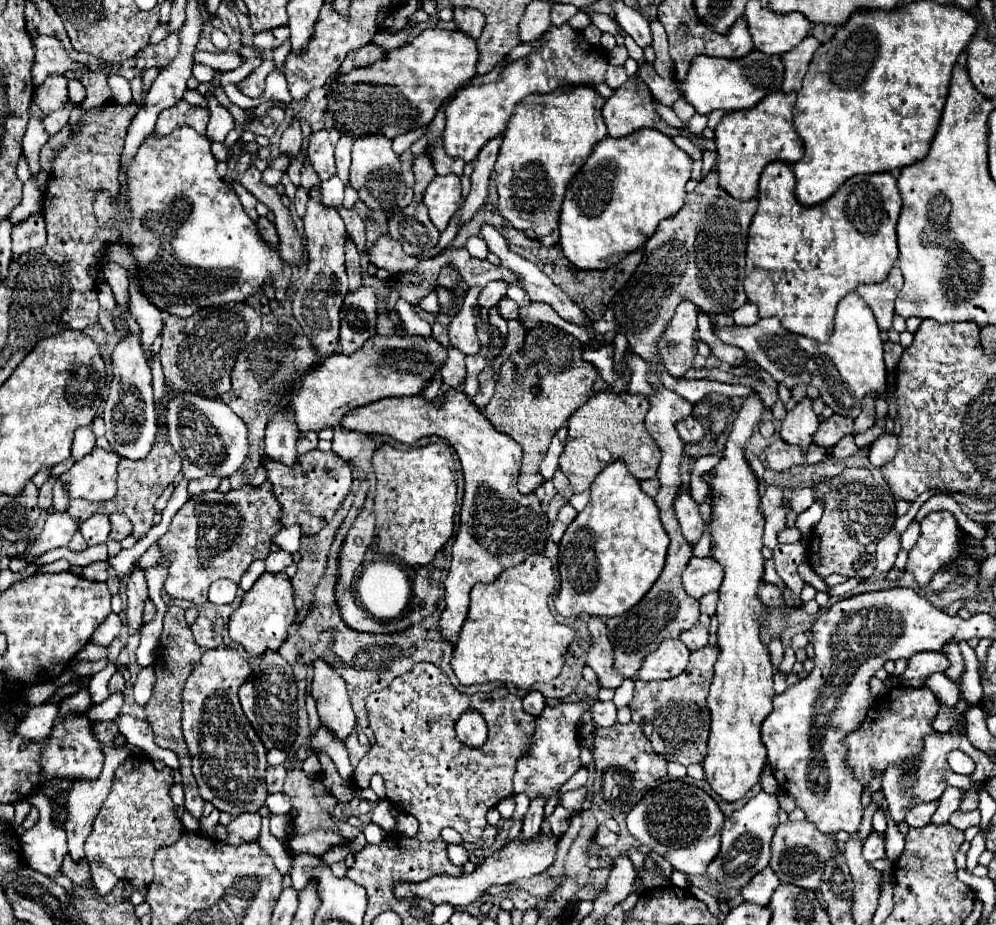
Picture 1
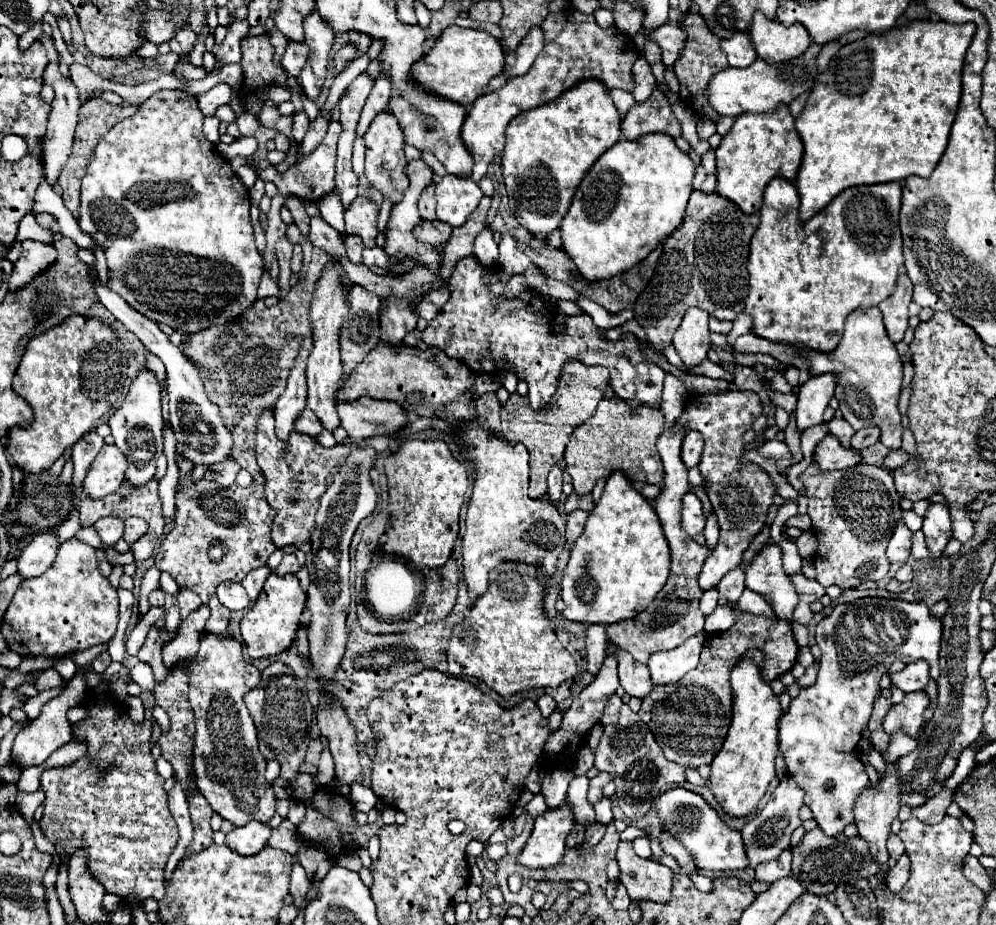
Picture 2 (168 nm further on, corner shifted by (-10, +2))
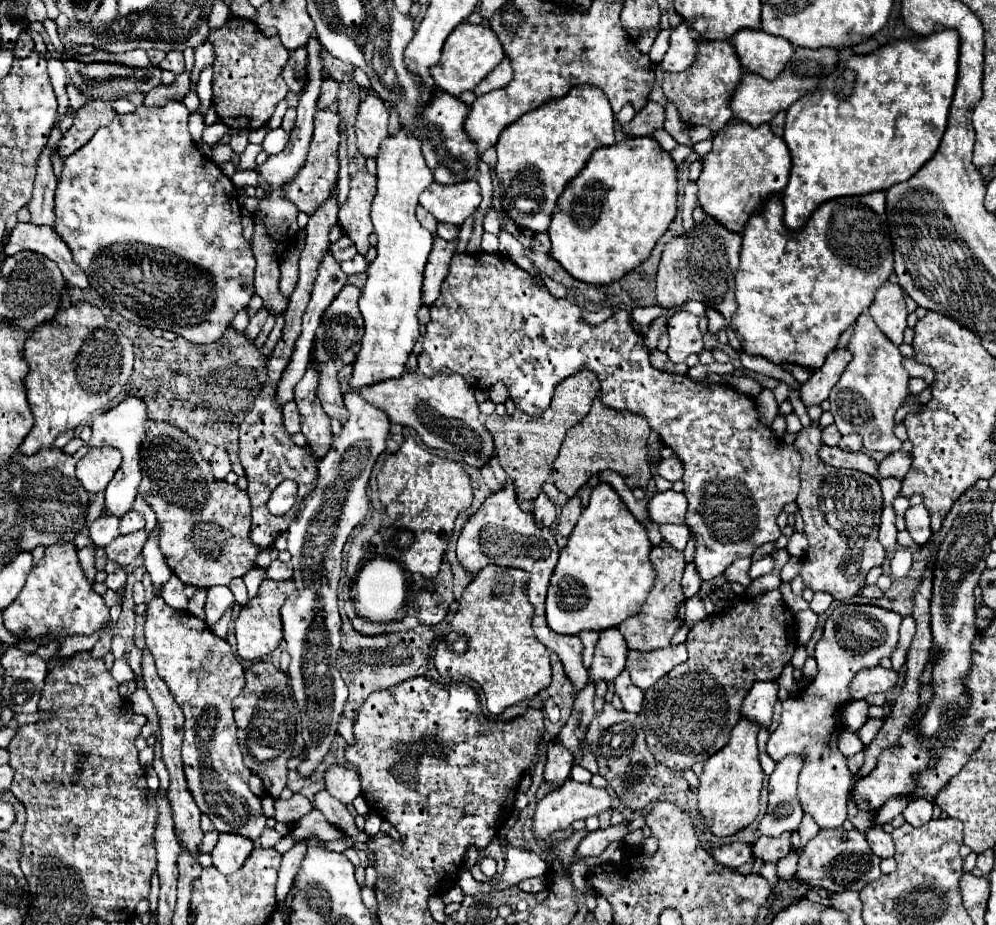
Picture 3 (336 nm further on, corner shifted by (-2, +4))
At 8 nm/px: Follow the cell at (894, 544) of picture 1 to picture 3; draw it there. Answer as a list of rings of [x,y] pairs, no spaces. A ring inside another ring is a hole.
[[[884,505],[878,539],[880,539],[880,543],[882,543],[882,547],[884,547],[886,551],[894,551],[894,549],[898,547],[896,535],[898,535],[898,529],[896,529],[896,513],[894,513],[892,505]]]

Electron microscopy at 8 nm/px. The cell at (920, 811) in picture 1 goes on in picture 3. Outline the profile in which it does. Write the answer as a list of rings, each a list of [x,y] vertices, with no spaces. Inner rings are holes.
[[[914,799],[906,809],[904,809],[904,819],[914,825],[914,827],[920,827],[924,823],[928,823],[932,819],[932,807],[934,803],[928,801],[928,799]]]

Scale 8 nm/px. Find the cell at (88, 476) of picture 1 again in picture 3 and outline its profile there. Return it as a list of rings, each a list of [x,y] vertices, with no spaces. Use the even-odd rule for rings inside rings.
[[[94,447],[76,463],[76,477],[88,493],[98,493],[108,487],[120,463],[120,451],[112,447]]]

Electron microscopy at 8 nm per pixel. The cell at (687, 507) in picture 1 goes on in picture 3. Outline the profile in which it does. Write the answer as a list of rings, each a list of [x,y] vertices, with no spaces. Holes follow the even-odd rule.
[[[676,491],[656,493],[648,503],[648,515],[652,517],[652,521],[660,525],[664,523],[682,525],[686,519],[686,509],[688,509],[688,503],[684,493],[676,493]]]

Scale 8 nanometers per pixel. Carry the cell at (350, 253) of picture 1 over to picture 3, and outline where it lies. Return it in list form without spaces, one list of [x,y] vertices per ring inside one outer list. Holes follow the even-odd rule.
[[[342,235],[336,243],[330,245],[330,251],[332,251],[332,257],[338,263],[342,263],[342,261],[352,259],[356,255],[356,245],[354,245],[354,241],[348,235]]]

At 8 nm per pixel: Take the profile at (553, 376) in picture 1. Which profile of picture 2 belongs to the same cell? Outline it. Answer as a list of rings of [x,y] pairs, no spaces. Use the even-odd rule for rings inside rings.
[[[568,361],[564,365],[560,385],[552,399],[556,403],[550,403],[542,411],[534,411],[528,405],[528,397],[520,397],[518,393],[512,393],[506,405],[500,409],[502,417],[502,439],[516,445],[522,443],[530,453],[530,489],[528,495],[532,499],[540,499],[546,495],[546,477],[550,469],[562,461],[566,443],[572,435],[572,431],[582,425],[592,413],[596,411],[596,405],[604,397],[604,391],[608,387],[608,369],[604,367],[586,367],[580,361]]]

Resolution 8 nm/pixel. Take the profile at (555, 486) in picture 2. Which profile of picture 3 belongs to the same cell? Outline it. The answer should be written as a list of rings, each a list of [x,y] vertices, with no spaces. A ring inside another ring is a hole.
[[[540,493],[538,499],[534,501],[534,519],[536,523],[540,525],[552,525],[554,519],[556,519],[556,509],[554,509],[554,503],[548,499],[548,495]]]

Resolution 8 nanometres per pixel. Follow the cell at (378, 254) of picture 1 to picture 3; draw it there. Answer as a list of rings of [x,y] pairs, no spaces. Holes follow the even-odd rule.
[[[356,255],[354,259],[344,261],[340,267],[342,267],[342,271],[344,271],[346,275],[362,273],[362,271],[366,271],[366,269],[368,269],[368,261],[366,261],[366,257],[364,257],[364,255]]]

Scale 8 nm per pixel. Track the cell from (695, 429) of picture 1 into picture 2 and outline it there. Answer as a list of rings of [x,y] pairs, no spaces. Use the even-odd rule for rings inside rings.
[[[690,431],[690,433],[684,437],[680,457],[684,459],[684,465],[686,465],[688,469],[692,469],[692,467],[696,467],[696,465],[700,463],[702,447],[704,447],[704,441],[702,441],[702,435],[700,435],[698,431]]]

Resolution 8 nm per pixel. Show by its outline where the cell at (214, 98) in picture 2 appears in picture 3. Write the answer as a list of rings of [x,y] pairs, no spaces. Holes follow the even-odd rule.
[[[196,109],[194,113],[190,113],[190,133],[192,139],[196,139],[196,143],[202,141],[202,131],[204,131],[204,115],[200,109]]]

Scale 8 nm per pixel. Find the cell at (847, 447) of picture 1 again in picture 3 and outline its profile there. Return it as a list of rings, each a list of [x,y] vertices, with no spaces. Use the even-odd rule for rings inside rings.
[[[828,425],[828,427],[822,427],[822,441],[824,445],[838,445],[840,441],[840,431],[836,429],[836,425]]]

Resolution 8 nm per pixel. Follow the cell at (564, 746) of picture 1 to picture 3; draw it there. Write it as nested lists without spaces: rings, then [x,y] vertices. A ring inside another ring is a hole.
[[[616,627],[602,631],[594,649],[594,661],[588,669],[592,683],[598,683],[600,679],[612,681],[626,665],[626,655],[628,649],[620,631],[616,631]]]

